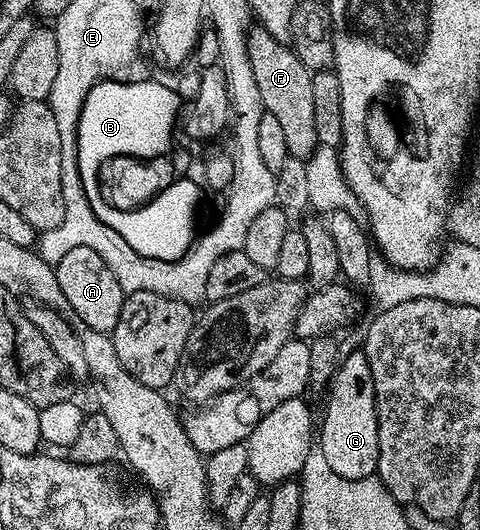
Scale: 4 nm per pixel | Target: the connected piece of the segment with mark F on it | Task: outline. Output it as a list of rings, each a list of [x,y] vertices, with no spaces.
[[[259,24],[253,25],[248,31],[246,50],[250,56],[250,68],[254,68],[254,81],[258,84],[258,93],[262,96],[262,104],[266,113],[279,120],[282,132],[286,139],[286,148],[293,158],[307,160],[314,153],[316,146],[320,145],[318,132],[314,132],[314,95],[312,90],[313,71],[298,60],[288,42],[280,42]]]

